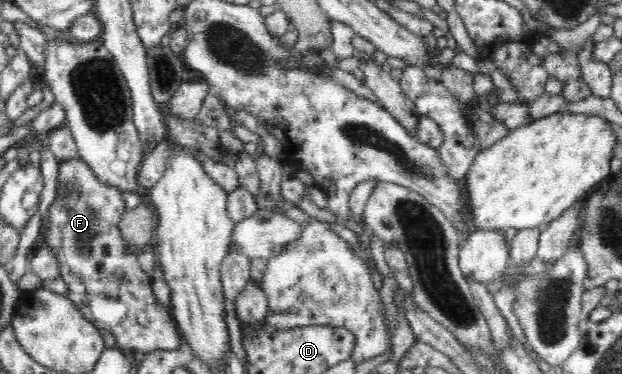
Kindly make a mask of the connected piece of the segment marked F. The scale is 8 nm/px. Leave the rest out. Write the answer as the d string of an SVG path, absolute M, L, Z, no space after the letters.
M80 158L64 159L59 165L58 196L50 206L49 230L41 235L39 244L52 250L60 276L68 286L68 299L81 310L89 322L98 329L109 330L114 334L116 347L133 356L154 349L176 350L183 343L182 334L171 314L170 306L162 306L152 291L151 276L140 268L137 251L127 247L118 223L126 214L124 192L109 185L102 185L92 168Z

